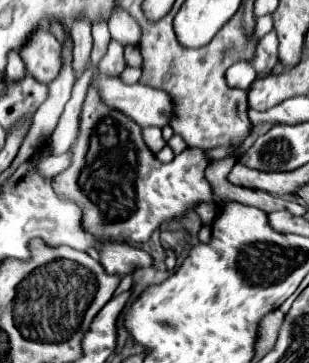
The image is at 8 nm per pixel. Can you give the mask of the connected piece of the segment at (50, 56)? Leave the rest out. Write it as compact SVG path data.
M37 28L25 46L21 46L19 54L23 56L27 72L43 84L49 84L61 68L61 42L57 42L49 30Z

